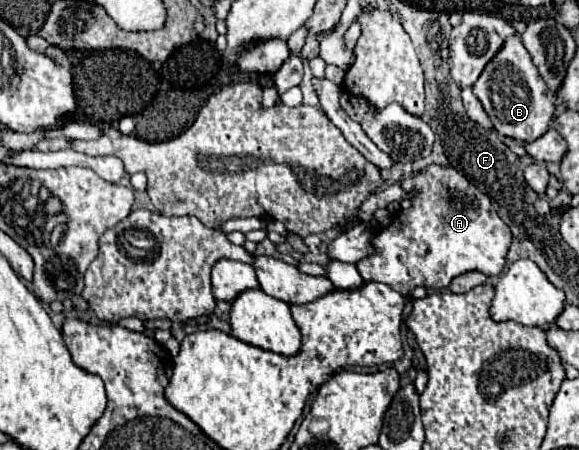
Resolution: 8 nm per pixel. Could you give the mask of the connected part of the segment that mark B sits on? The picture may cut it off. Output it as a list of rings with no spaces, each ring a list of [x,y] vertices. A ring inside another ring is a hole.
[[[519,35],[507,39],[507,45],[495,55],[495,61],[487,63],[473,85],[473,93],[481,101],[495,131],[501,137],[511,137],[519,143],[531,143],[545,135],[555,117],[555,97],[551,97],[551,91],[539,77]]]

